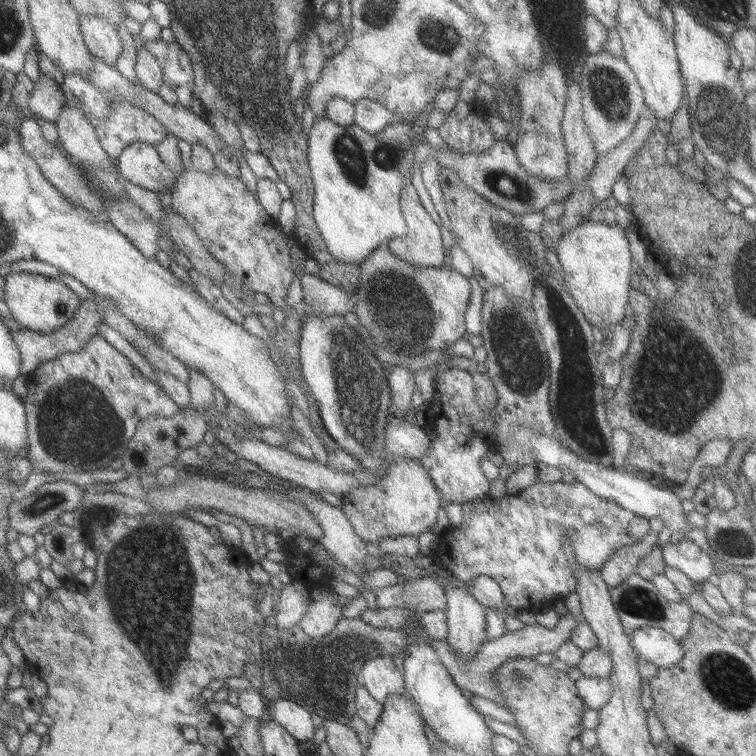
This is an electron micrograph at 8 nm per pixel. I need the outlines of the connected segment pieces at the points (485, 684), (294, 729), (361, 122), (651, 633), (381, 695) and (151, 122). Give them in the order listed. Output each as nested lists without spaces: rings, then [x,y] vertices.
[[[566,614],[565,616],[560,617],[553,628],[542,627],[541,625],[524,625],[523,628],[519,630],[513,630],[511,632],[505,631],[501,636],[490,639],[488,641],[483,641],[479,645],[479,649],[471,655],[471,659],[467,661],[461,661],[455,657],[453,649],[449,647],[446,639],[431,639],[429,638],[424,631],[419,633],[419,636],[423,640],[429,642],[429,646],[433,648],[435,656],[439,659],[439,662],[446,667],[447,674],[451,676],[451,680],[455,682],[459,689],[465,690],[465,692],[471,692],[473,696],[481,696],[481,698],[487,698],[491,702],[496,703],[499,706],[503,706],[503,698],[493,682],[493,673],[509,659],[532,658],[535,654],[553,654],[557,650],[558,646],[561,646],[564,642],[568,641],[569,634],[571,634],[571,628],[575,626],[577,619],[571,614]]]
[[[285,699],[271,702],[271,719],[297,741],[309,741],[313,735],[310,713]]]
[[[359,99],[352,105],[354,106],[352,124],[367,134],[373,135],[397,120],[395,114],[383,108],[378,102]]]
[[[655,626],[632,630],[629,644],[636,658],[651,662],[658,668],[670,667],[683,657],[680,641]]]
[[[377,656],[364,662],[359,669],[359,676],[360,685],[377,702],[382,703],[387,696],[404,692],[402,674],[389,656]]]
[[[113,101],[111,106],[103,107],[105,118],[84,115],[93,125],[101,149],[109,158],[117,158],[121,150],[133,142],[154,145],[169,133],[151,114],[127,101]]]

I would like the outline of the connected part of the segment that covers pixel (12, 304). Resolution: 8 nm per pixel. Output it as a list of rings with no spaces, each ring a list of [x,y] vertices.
[[[9,273],[4,277],[2,301],[9,311],[9,317],[23,326],[23,329],[47,334],[67,323],[76,312],[79,299],[71,289],[55,279],[37,274]]]

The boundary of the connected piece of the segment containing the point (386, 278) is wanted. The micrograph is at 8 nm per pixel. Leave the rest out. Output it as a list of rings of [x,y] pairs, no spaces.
[[[386,246],[378,247],[376,250],[373,250],[367,258],[364,258],[363,262],[358,265],[358,286],[357,291],[352,294],[352,300],[354,300],[354,312],[355,317],[358,319],[358,322],[363,324],[369,332],[371,332],[371,338],[375,338],[377,342],[379,342],[379,346],[383,344],[383,346],[387,346],[387,348],[391,348],[391,350],[399,350],[401,352],[401,340],[403,340],[403,354],[405,356],[415,356],[415,358],[411,358],[412,365],[415,365],[415,361],[417,356],[421,354],[424,350],[446,350],[449,346],[453,345],[453,342],[457,340],[457,338],[462,338],[464,332],[464,312],[466,311],[467,304],[470,302],[470,290],[471,287],[469,282],[467,282],[468,278],[461,276],[457,272],[453,271],[448,267],[440,267],[440,268],[416,268],[403,263],[400,259],[393,257],[387,250]]]

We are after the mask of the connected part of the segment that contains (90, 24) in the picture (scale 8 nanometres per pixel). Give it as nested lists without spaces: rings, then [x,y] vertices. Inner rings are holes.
[[[77,14],[77,18],[79,32],[81,32],[88,54],[109,66],[114,66],[116,58],[119,57],[119,51],[121,51],[119,36],[114,26],[97,15]]]

